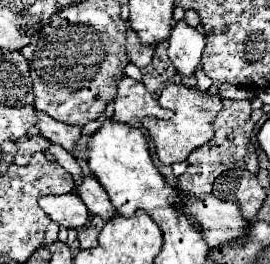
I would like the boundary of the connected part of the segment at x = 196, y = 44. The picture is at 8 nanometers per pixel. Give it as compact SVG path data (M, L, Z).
M178 21L168 39L168 57L172 59L176 71L184 77L194 77L196 67L200 65L200 57L204 51L204 35L196 29L188 27L184 21Z

